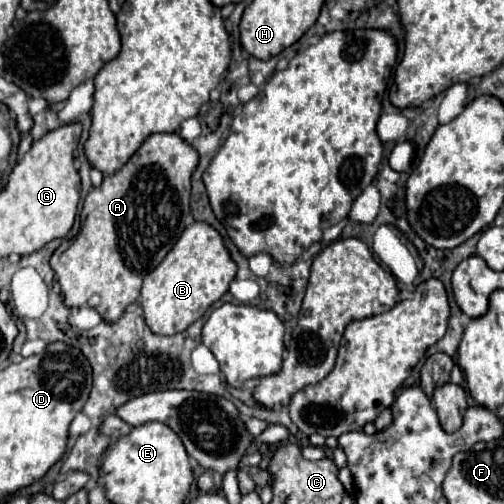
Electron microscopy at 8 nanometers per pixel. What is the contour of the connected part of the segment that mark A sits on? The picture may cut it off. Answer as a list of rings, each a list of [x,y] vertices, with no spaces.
[[[156,133],[156,135],[150,135],[150,137],[142,143],[142,147],[130,157],[130,161],[128,161],[120,171],[116,171],[114,175],[106,175],[104,181],[102,181],[102,185],[96,187],[96,189],[92,189],[92,191],[88,193],[88,197],[84,199],[84,207],[82,207],[82,215],[86,215],[86,217],[84,217],[84,221],[82,221],[82,227],[80,227],[80,233],[78,233],[76,241],[72,241],[66,251],[54,253],[52,259],[50,259],[50,267],[52,267],[54,275],[56,275],[56,281],[60,283],[62,297],[64,297],[64,305],[66,305],[66,307],[86,307],[86,305],[88,305],[88,299],[96,295],[96,297],[100,299],[100,303],[98,303],[94,309],[102,315],[102,319],[104,319],[106,323],[114,323],[114,321],[120,319],[120,315],[126,311],[126,307],[140,297],[142,279],[144,279],[154,267],[158,267],[158,263],[162,263],[162,259],[166,257],[166,253],[170,251],[170,247],[174,247],[174,243],[176,243],[178,237],[182,235],[182,231],[194,223],[192,213],[190,213],[190,175],[194,173],[194,167],[196,167],[196,165],[198,165],[198,153],[196,153],[194,147],[188,145],[178,133]]]

